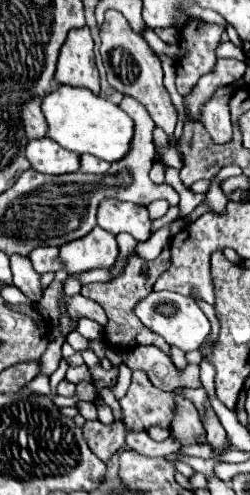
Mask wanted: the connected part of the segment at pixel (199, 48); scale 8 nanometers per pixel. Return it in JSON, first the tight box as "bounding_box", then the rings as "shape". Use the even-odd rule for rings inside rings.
{"bounding_box":[176,19,224,95],"shape":[[[192,19],[180,35],[179,44],[186,49],[186,55],[176,63],[176,87],[180,95],[192,91],[202,75],[212,71],[216,65],[216,47],[220,43],[224,27],[210,25]]]}

